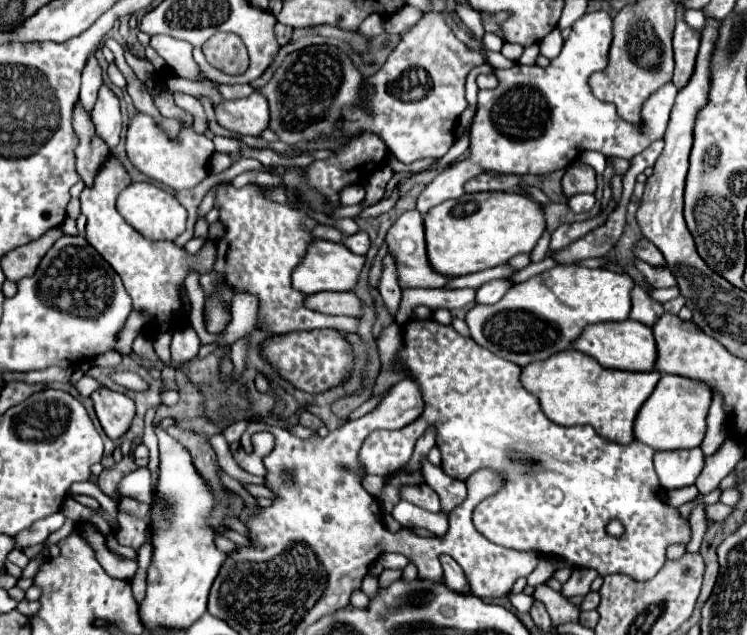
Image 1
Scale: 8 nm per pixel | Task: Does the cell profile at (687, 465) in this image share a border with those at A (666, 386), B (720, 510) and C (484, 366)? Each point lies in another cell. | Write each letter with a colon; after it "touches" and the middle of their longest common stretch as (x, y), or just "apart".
A: touches (676, 449)
B: apart
C: touches (657, 473)

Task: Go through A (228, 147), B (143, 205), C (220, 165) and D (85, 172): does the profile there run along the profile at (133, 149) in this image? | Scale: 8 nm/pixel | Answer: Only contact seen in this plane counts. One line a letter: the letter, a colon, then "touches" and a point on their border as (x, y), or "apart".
A: touches (213, 143)
B: touches (161, 185)
C: touches (208, 162)
D: apart

